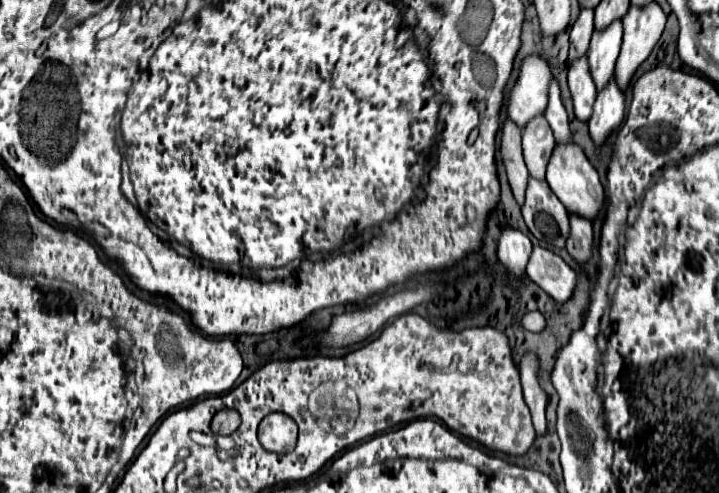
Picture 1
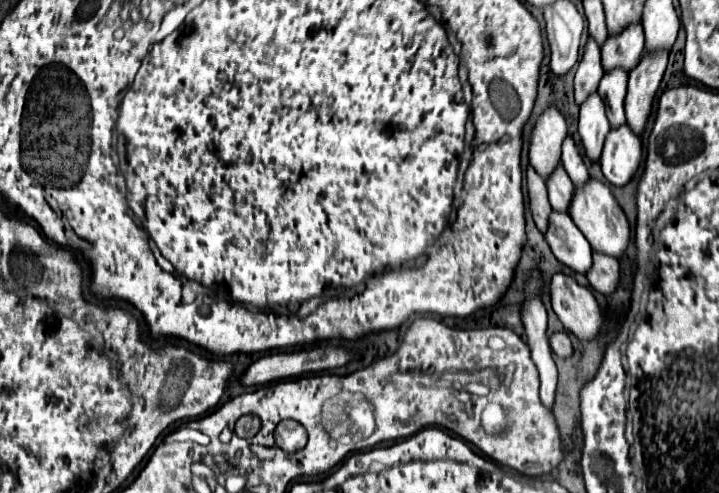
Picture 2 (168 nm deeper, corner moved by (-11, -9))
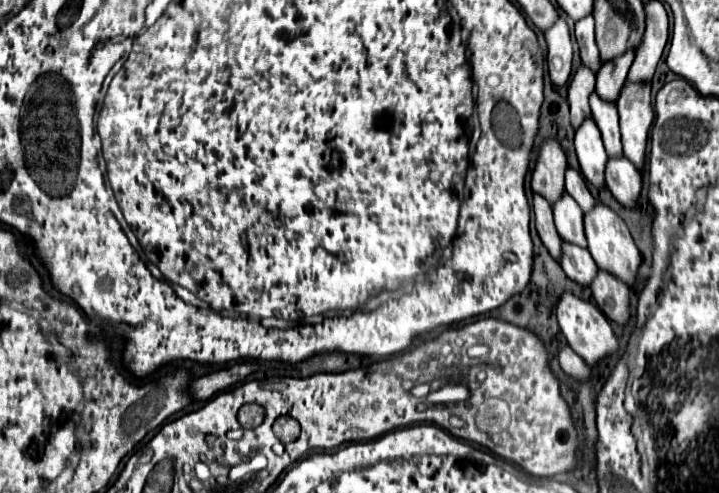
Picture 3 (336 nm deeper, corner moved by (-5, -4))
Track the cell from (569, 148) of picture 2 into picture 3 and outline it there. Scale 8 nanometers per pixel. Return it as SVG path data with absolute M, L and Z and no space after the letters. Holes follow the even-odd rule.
M567 167L567 171L565 171L565 191L569 195L573 195L573 199L579 203L579 207L583 211L589 211L595 205L595 199L591 197L583 175L579 171L575 171L573 167Z

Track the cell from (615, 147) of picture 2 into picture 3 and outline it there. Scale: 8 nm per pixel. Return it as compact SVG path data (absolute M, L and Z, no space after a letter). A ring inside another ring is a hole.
M619 155L607 161L605 185L621 205L633 207L641 193L641 175L625 155Z

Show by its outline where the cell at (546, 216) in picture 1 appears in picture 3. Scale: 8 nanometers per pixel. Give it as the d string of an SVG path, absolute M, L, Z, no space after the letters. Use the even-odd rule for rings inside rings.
M563 241L563 247L561 247L561 267L565 271L565 275L581 285L589 285L597 273L597 265L593 261L593 257L589 255L587 249L583 247L577 247L569 241Z

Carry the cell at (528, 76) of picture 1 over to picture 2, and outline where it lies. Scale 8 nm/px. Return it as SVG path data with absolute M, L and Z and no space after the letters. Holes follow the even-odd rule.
M551 106L537 120L529 146L529 162L543 180L547 180L559 166L561 144L565 136L567 136L565 118L555 106Z

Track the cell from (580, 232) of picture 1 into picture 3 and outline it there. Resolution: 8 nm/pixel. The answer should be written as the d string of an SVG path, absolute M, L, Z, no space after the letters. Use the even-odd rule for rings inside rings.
M599 269L591 281L591 291L597 307L615 323L623 325L629 321L629 287L621 279L611 277L609 271Z

